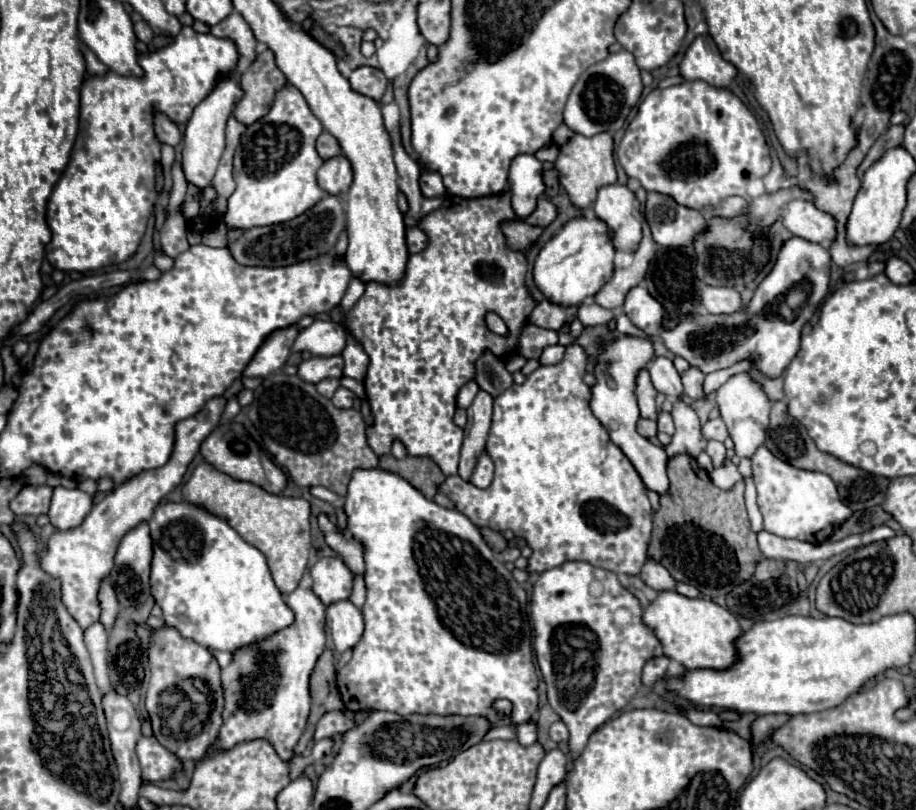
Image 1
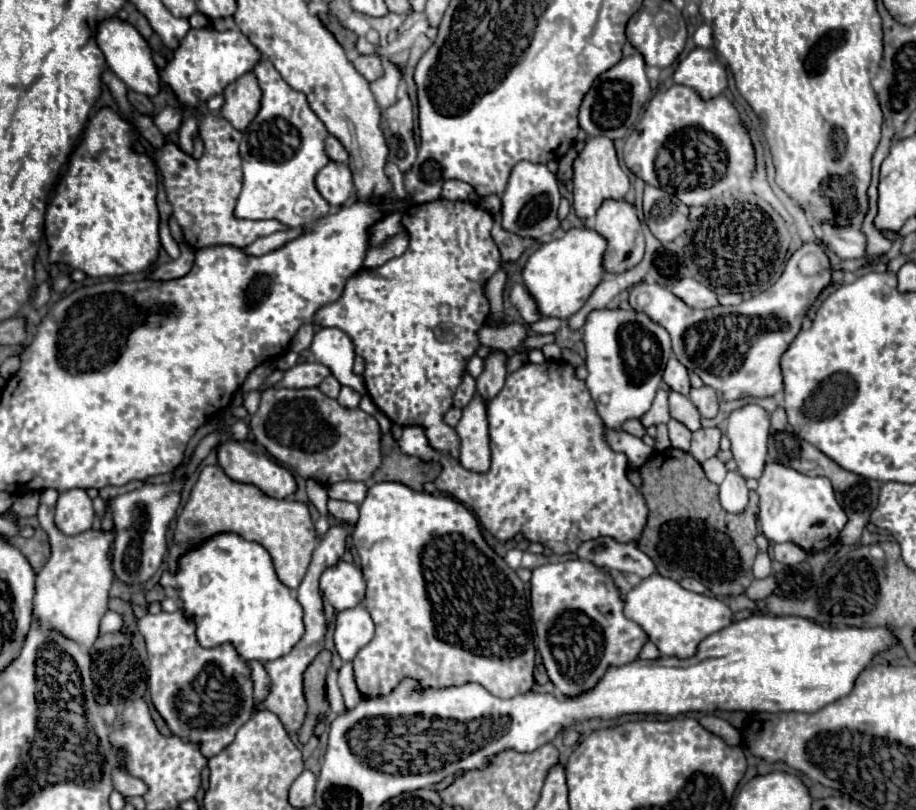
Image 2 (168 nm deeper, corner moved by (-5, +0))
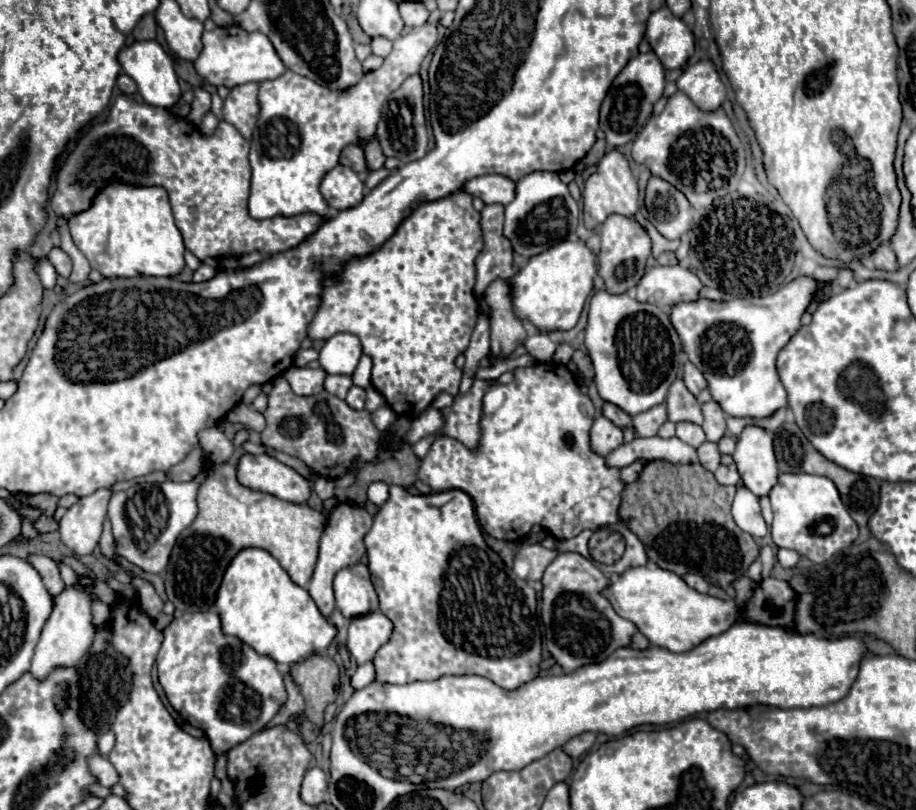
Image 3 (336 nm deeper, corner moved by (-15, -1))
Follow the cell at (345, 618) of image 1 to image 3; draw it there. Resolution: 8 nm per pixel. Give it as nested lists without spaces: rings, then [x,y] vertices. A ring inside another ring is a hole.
[[[380,611],[354,617],[348,627],[346,647],[358,665],[372,661],[376,651],[390,639],[392,621]]]

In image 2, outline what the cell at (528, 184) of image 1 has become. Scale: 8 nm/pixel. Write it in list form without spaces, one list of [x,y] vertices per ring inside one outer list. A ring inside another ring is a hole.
[[[518,162],[508,178],[508,184],[502,192],[502,228],[518,234],[520,238],[542,242],[542,238],[554,234],[560,228],[558,220],[560,192],[556,176],[544,166],[534,162]]]

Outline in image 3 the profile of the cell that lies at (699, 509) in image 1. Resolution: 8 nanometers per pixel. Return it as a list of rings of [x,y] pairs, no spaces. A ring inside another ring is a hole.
[[[652,461],[644,465],[640,477],[632,485],[626,485],[624,495],[622,495],[622,507],[620,507],[622,515],[620,517],[624,523],[628,519],[630,531],[636,533],[636,537],[644,543],[648,551],[648,559],[652,563],[680,577],[686,573],[702,575],[710,583],[726,589],[730,583],[742,577],[760,555],[760,547],[756,545],[754,537],[744,531],[738,531],[730,515],[732,499],[734,499],[734,487],[720,485],[714,479],[714,475],[708,473],[698,463],[696,465],[674,465],[668,461]]]

